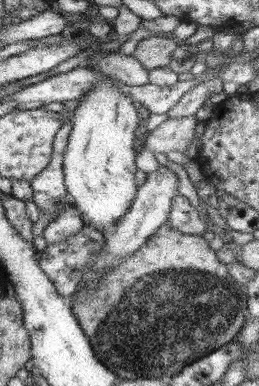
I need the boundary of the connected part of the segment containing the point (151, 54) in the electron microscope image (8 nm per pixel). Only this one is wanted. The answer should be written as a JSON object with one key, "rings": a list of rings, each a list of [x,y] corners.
{"rings":[[[151,36],[141,40],[135,48],[132,56],[145,67],[153,70],[168,67],[172,60],[172,53],[179,46],[172,36]]]}

